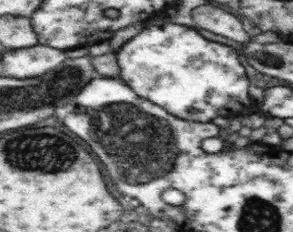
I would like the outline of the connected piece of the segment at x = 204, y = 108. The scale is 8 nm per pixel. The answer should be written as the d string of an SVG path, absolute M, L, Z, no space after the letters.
M153 16L153 21L155 26L151 26L151 28L145 28L145 30L141 30L135 38L131 38L127 44L123 44L117 52L115 52L115 56L117 57L117 63L119 63L119 77L127 86L131 86L141 98L147 98L147 100L151 100L151 102L155 102L155 104L159 104L161 108L165 108L167 112L171 112L173 116L177 116L178 118L185 118L185 120L199 120L203 122L214 121L215 118L221 116L226 117L228 119L233 118L233 116L237 116L237 114L249 114L251 110L257 108L256 103L249 96L248 86L250 85L249 79L247 78L247 74L245 73L245 68L241 65L239 61L239 53L237 53L239 48L225 45L225 43L213 42L213 40L207 40L207 38L203 38L201 34L197 34L195 30L191 30L191 28L187 28L187 26L179 26L179 24L171 24L171 22L167 22L167 20L155 20L155 16Z

